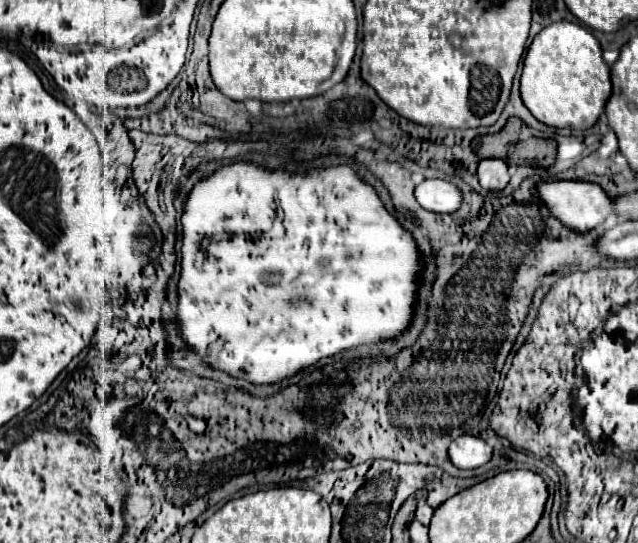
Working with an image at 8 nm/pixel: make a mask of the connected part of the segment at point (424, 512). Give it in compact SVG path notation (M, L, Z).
M420 499L414 514L414 519L425 526L428 526L433 516L434 510L426 503L425 500Z

